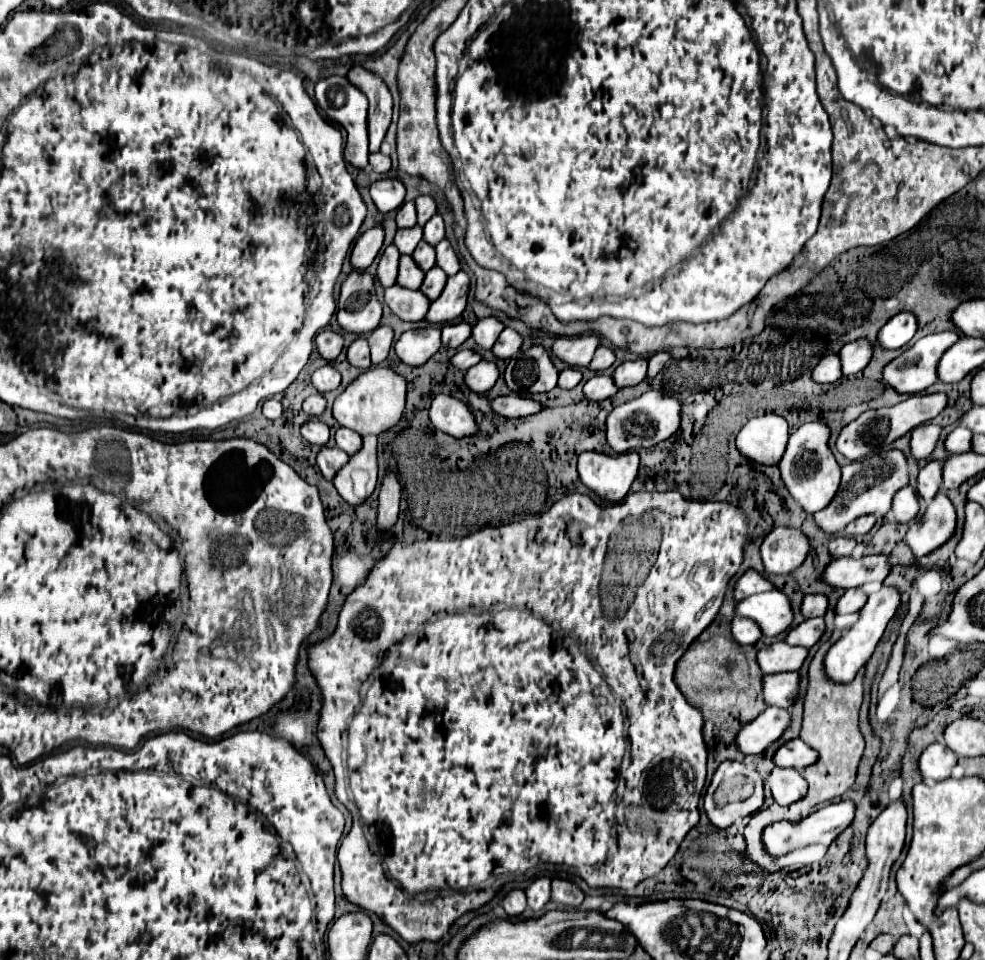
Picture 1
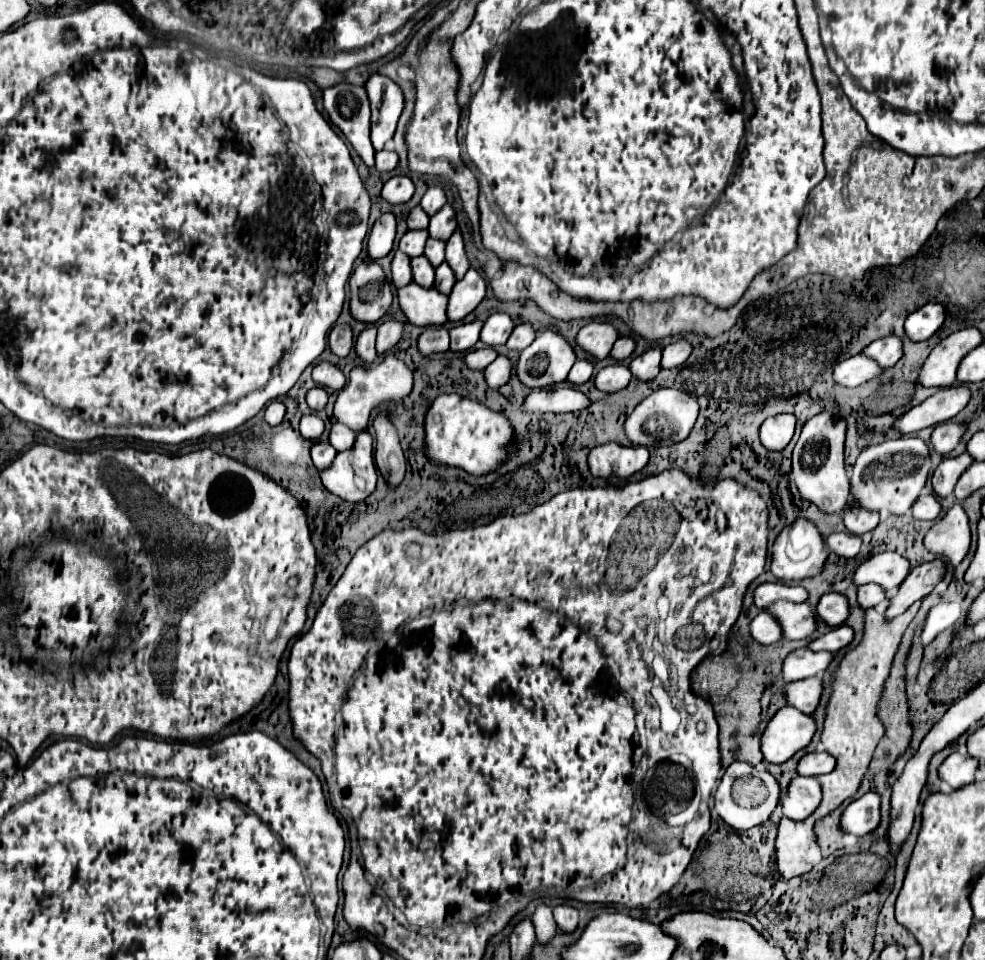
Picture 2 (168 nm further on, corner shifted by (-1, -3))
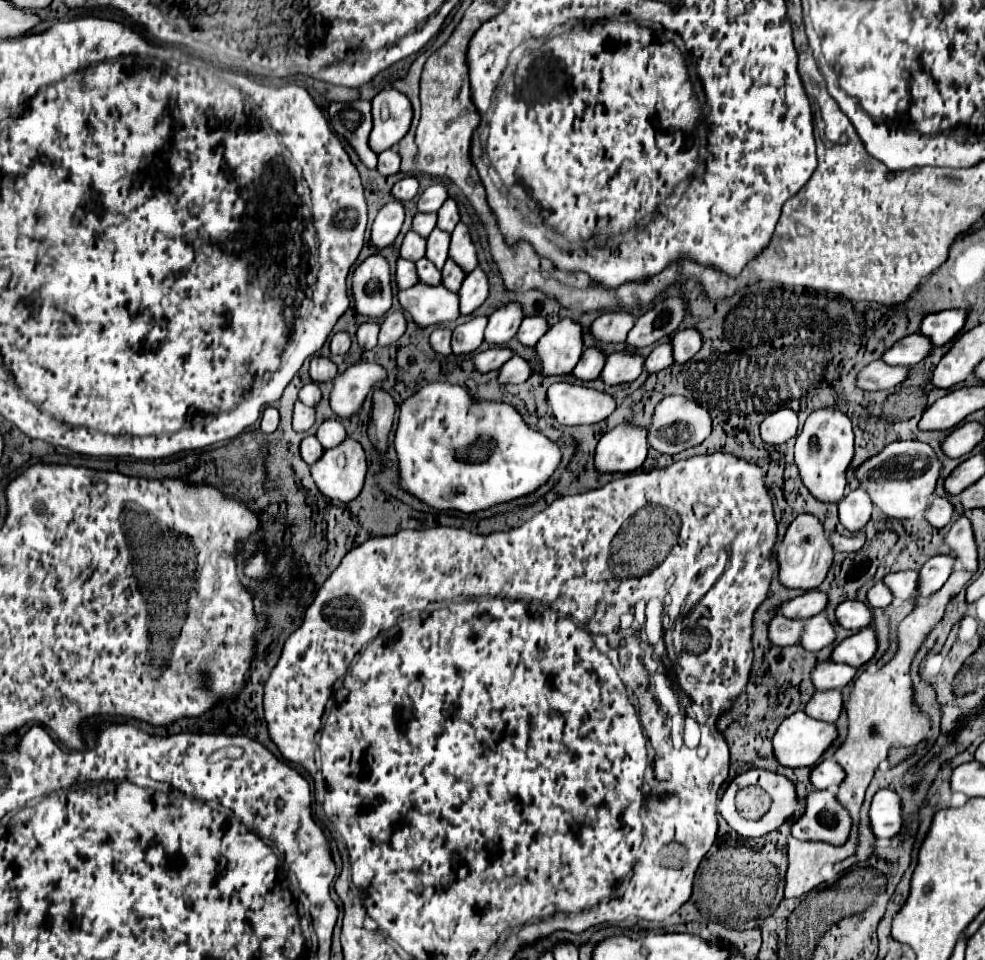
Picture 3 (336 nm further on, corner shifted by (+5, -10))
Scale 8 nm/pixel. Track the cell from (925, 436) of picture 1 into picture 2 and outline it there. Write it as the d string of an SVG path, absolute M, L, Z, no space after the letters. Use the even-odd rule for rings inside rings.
M956 422L938 424L932 432L932 448L942 456L950 454L958 446L958 442L962 440L966 428L968 428L966 424L956 424Z

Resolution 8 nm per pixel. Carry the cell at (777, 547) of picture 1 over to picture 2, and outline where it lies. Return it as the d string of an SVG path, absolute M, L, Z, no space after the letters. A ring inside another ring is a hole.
M796 518L790 526L786 526L772 548L772 574L780 580L804 580L804 578L812 578L816 574L822 572L826 560L828 560L828 548L826 542L822 538L822 534L816 530L816 526L812 526L812 522L808 522L808 518Z

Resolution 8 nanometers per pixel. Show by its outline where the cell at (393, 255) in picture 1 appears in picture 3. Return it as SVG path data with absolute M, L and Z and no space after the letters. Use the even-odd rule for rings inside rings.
M398 259L396 263L396 285L398 289L406 289L418 281L418 275L414 273L414 263L406 259Z

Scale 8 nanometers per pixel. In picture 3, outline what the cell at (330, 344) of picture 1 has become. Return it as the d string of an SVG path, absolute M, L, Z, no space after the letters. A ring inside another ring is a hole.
M336 333L330 341L330 351L336 355L346 355L350 349L350 337L348 333Z

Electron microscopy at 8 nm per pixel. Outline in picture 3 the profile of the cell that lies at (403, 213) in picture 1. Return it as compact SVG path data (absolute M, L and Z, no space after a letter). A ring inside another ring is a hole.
M416 213L414 215L412 231L416 231L420 237L428 237L434 227L436 227L436 215L434 213Z

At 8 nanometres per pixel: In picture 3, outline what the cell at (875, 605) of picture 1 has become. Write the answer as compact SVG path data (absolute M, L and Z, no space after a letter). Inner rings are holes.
M936 555L930 561L926 561L918 573L918 587L916 587L916 605L922 597L928 597L936 593L952 571L952 559L950 555Z

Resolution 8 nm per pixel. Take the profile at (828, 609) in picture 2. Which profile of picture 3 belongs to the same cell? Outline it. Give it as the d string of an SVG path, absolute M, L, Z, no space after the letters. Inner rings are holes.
M842 601L836 607L836 623L844 629L864 629L870 623L870 609L860 601Z

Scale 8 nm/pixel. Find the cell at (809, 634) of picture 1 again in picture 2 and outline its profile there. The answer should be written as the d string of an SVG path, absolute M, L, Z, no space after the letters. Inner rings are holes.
M838 626L834 630L830 630L828 634L824 634L822 638L814 640L810 644L812 650L830 650L830 652L838 652L842 648L846 648L854 638L854 630L850 626Z

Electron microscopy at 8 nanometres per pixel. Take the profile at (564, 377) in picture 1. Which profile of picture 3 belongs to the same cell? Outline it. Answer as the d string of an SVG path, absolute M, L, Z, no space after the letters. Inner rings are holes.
M586 349L578 361L578 365L574 367L572 375L580 381L594 381L598 379L600 371L602 371L602 365L606 363L604 355L598 351L598 349Z

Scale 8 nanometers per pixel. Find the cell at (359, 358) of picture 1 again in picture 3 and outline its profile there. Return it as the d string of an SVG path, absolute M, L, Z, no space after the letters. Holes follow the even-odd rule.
M376 321L362 323L362 325L358 327L358 333L356 333L356 337L358 337L358 345L360 345L360 349L364 349L364 351L370 351L370 349L374 349L374 347L376 347L378 329L380 329L380 325L378 325Z

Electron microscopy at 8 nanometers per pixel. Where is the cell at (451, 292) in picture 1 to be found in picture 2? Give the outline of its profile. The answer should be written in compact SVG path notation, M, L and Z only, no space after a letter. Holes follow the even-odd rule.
M470 268L462 280L458 280L450 292L448 318L462 320L468 316L486 296L486 280L478 274L476 268Z

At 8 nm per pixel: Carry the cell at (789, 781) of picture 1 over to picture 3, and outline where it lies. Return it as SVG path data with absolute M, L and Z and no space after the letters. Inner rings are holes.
M836 789L810 791L804 809L792 821L792 837L810 841L820 839L842 845L850 831L850 815L834 801Z

